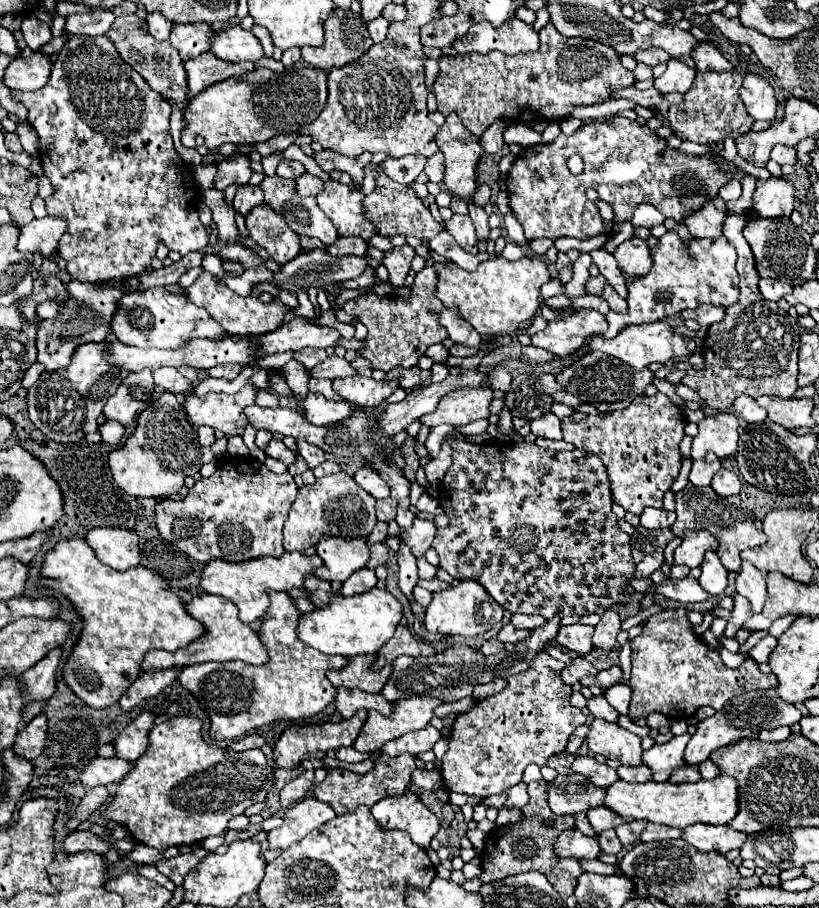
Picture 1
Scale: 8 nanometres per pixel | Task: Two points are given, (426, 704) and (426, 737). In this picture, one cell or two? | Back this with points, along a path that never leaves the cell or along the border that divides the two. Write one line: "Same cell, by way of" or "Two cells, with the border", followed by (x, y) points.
Two cells, with the border (379, 752), (387, 742), (396, 740), (403, 736), (403, 734), (407, 734), (407, 732), (421, 730), (421, 728), (426, 728), (429, 725)

